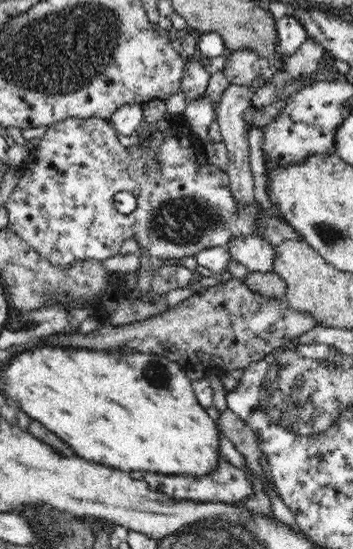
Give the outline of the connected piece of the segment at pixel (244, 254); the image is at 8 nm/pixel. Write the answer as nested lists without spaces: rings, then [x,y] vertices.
[[[248,237],[242,240],[232,240],[228,244],[228,250],[231,257],[236,258],[240,264],[244,264],[250,272],[274,270],[274,244],[266,242],[266,239]]]

